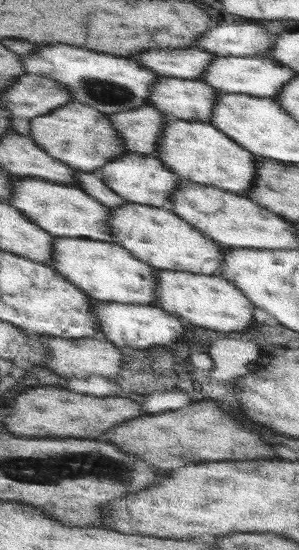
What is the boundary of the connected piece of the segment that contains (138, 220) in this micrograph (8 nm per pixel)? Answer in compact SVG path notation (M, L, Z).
M127 202L125 206L110 208L111 241L125 247L136 258L159 270L185 271L215 275L224 266L225 247L201 233L197 227L168 210L167 207Z

